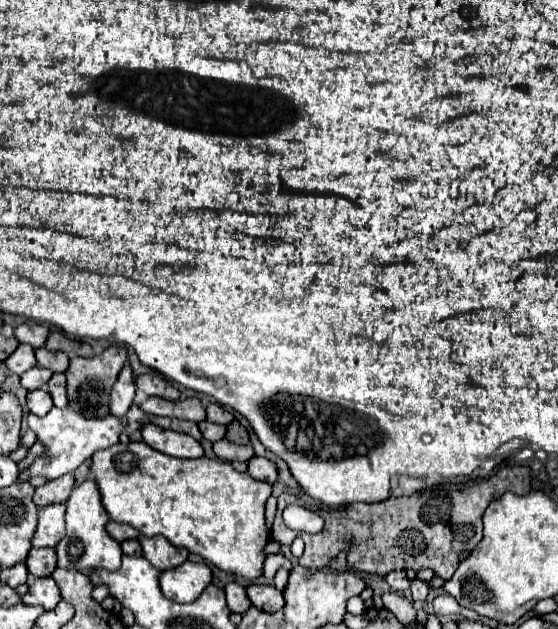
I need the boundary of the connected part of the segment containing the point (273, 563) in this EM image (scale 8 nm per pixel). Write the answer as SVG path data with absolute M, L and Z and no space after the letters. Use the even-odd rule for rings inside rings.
M281 553L279 555L267 555L265 559L265 569L263 569L263 575L269 583L273 583L273 577L279 569L291 569L291 561L287 557L283 557Z

